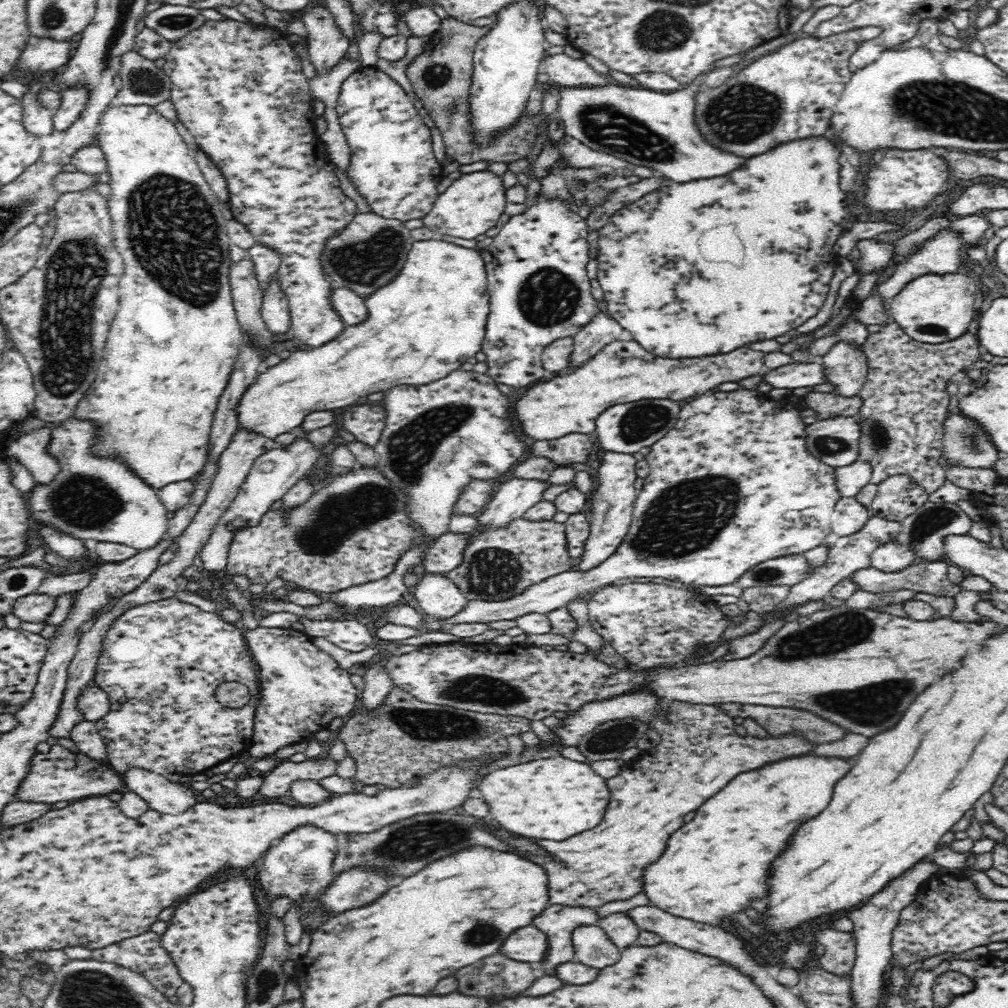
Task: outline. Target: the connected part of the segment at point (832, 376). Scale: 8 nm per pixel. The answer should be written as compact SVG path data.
M839 343L822 357L825 382L834 384L833 392L839 396L859 396L868 372L867 358L863 349Z

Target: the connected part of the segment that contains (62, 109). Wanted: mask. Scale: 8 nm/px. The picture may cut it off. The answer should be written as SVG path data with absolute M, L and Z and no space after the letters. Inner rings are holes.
M83 86L60 89L60 106L54 110L53 127L55 131L66 130L79 116L87 103L89 90Z

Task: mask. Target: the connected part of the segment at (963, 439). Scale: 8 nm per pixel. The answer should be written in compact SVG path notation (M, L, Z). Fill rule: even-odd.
M956 410L956 413L947 415L943 427L941 447L943 457L948 460L947 468L958 465L966 468L994 468L1000 452L976 420Z

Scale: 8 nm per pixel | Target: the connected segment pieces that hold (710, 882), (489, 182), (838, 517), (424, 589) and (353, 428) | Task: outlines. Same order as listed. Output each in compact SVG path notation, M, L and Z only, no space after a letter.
M802 756L738 774L696 810L691 822L670 835L662 858L644 870L642 890L650 904L680 918L719 926L720 916L740 912L748 900L762 898L770 862L800 824L828 806L834 784L848 770L846 760Z
M482 170L462 174L450 186L446 186L446 192L438 196L432 211L422 218L424 227L433 231L437 236L476 239L503 222L507 203L506 191L502 185L502 177L491 171Z
M841 497L831 517L832 530L838 537L858 532L870 518L868 508L858 502L856 497Z
M419 573L413 594L424 614L435 619L447 619L458 614L469 601L447 575Z
M350 405L343 413L343 428L355 436L355 440L372 447L379 441L385 425L386 411L378 405Z

